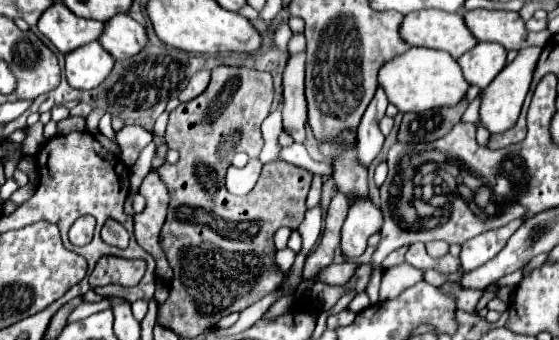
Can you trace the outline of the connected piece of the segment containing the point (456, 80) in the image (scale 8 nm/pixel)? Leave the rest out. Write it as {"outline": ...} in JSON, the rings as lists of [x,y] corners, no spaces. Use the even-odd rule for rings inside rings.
{"outline":[[[412,47],[408,53],[388,61],[380,69],[378,81],[382,83],[388,101],[394,103],[402,113],[408,111],[422,113],[440,107],[454,107],[456,103],[460,103],[460,99],[466,97],[470,87],[470,83],[464,81],[458,61],[454,61],[446,51],[422,49],[422,47]]]}

